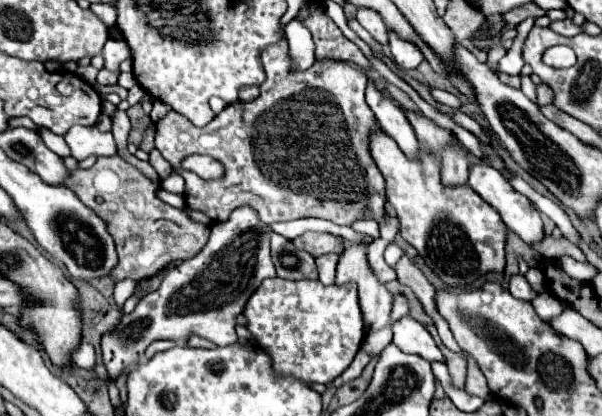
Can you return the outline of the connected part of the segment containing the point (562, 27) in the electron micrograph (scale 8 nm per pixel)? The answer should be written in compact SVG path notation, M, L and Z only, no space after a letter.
M564 19L564 21L552 21L550 23L550 29L560 33L560 35L566 35L566 37L572 37L572 35L578 35L582 33L582 27L574 27L570 19Z

